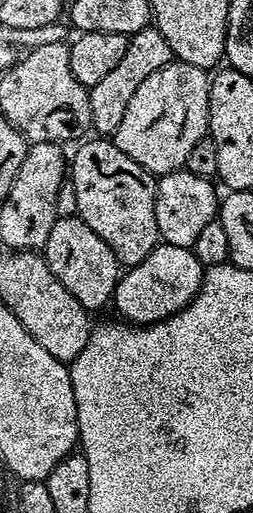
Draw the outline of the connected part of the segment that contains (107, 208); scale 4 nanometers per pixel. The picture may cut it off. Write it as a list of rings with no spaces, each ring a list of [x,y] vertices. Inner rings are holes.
[[[86,139],[80,145],[82,148],[71,156],[71,183],[75,190],[77,215],[83,222],[87,222],[87,226],[91,226],[91,230],[95,230],[95,234],[99,234],[99,238],[103,238],[103,242],[107,242],[107,246],[111,246],[111,250],[115,250],[115,258],[120,264],[138,264],[143,262],[143,258],[147,258],[147,254],[151,254],[151,250],[159,243],[155,222],[158,177],[139,166],[139,162],[127,158],[127,154],[123,154],[123,150],[119,150],[119,146],[115,146],[112,139],[92,139]]]

